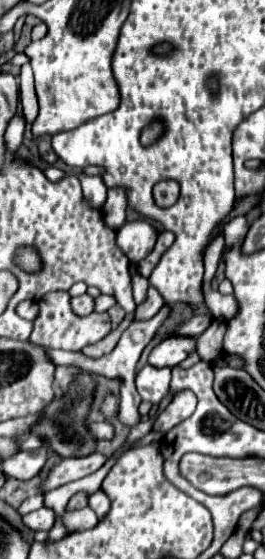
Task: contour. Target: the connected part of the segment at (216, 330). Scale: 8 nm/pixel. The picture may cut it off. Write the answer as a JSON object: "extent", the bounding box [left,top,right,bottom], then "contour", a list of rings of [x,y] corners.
{"extent":[196,321,226,361],"contour":[[[214,321],[198,339],[196,339],[196,351],[204,361],[214,361],[222,351],[222,339],[224,339],[226,323]]]}

